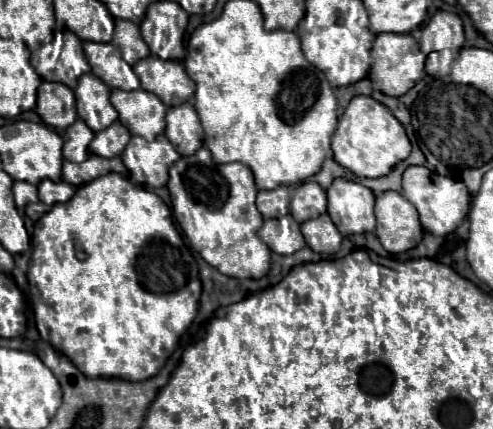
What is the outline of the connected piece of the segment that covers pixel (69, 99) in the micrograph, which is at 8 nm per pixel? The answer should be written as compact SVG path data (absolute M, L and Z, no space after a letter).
M43 81L41 89L37 91L37 109L39 117L57 131L67 129L75 119L75 93L61 83Z

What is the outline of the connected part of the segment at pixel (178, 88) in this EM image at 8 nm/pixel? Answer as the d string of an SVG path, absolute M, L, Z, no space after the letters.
M145 57L133 65L141 81L141 89L155 93L167 107L189 101L195 93L193 79L185 73L179 61L161 61L159 57Z

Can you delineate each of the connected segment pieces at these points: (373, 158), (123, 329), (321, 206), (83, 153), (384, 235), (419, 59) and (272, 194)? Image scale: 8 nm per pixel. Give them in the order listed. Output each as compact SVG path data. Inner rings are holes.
M357 95L349 101L347 109L339 117L339 125L331 139L331 149L335 153L335 161L353 171L357 177L383 177L391 173L399 161L409 157L411 143L405 135L403 125L385 105L373 97Z
M107 173L105 177L97 177L97 181L91 181L89 185L77 187L75 195L65 205L53 205L49 213L45 213L37 223L33 231L33 255L27 271L29 279L29 291L31 292L31 305L35 315L36 326L40 337L48 342L59 353L67 353L67 357L87 375L87 377L121 377L127 381L147 381L165 365L167 357L175 351L175 345L181 337L181 333L191 325L191 321L197 315L197 303L201 295L201 281L197 273L197 263L185 245L183 237L177 235L177 229L173 225L173 217L169 207L151 191L143 189L141 185L135 185L133 181L125 179L119 173ZM77 249L81 249L87 259L77 257ZM87 331L87 339L75 339L79 333Z
M305 181L293 191L291 215L295 217L297 223L313 219L325 211L327 211L327 197L325 197L325 191L317 183Z
M77 119L63 135L63 157L73 163L85 161L89 157L89 143L93 141L93 131L85 125L85 121Z
M385 191L375 203L377 237L385 251L403 253L421 243L423 227L417 209L397 191Z
M379 33L375 37L371 57L373 57L373 65L369 69L369 79L371 79L373 87L385 95L399 97L399 95L407 93L425 75L425 71L423 71L425 55L419 51L419 43L413 35Z
M277 187L271 191L259 191L257 193L257 209L263 215L263 219L287 215L289 213L289 189Z

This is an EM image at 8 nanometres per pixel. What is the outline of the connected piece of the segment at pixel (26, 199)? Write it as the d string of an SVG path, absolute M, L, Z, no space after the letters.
M15 181L13 183L13 197L15 197L15 205L19 209L23 209L27 203L37 203L37 187L25 181Z

